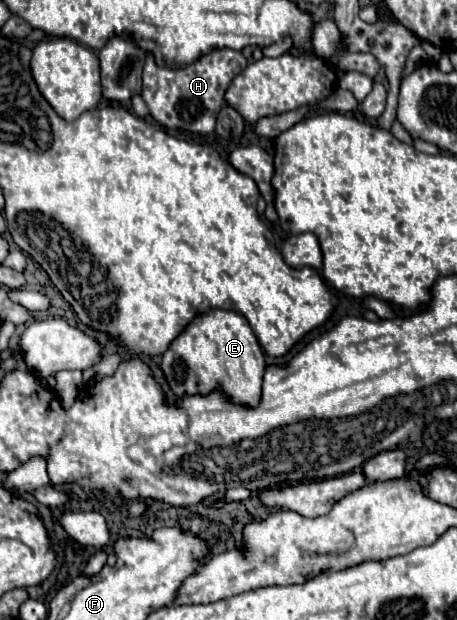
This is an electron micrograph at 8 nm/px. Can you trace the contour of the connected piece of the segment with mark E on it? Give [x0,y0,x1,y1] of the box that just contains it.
[162,308,264,406]

